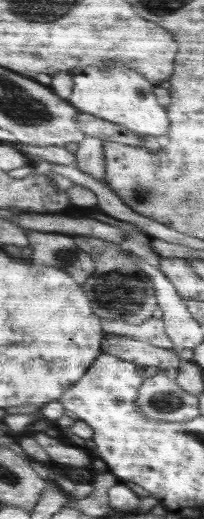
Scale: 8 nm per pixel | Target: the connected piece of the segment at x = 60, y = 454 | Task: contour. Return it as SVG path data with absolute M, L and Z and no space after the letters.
M36 434L34 436L36 442L48 452L48 456L52 460L56 460L56 463L66 464L70 466L76 466L76 468L84 468L92 474L92 470L96 470L93 464L90 464L90 456L86 452L82 452L80 448L74 448L74 446L64 446L60 444L58 440L46 436L46 434Z

